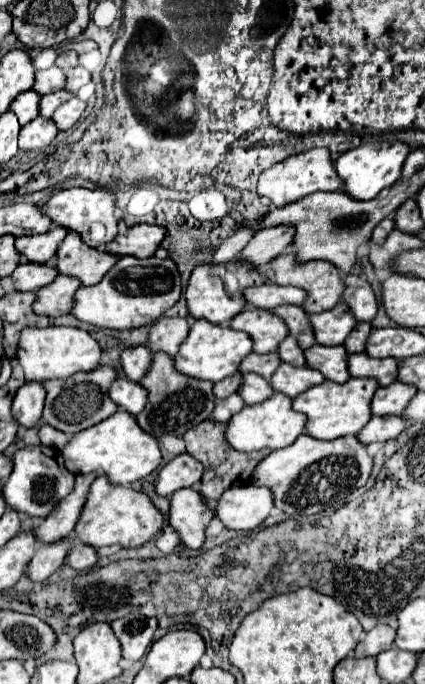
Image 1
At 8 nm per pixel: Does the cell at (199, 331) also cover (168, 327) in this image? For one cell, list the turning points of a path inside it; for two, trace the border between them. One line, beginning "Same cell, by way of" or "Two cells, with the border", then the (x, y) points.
Two cells, with the border (173, 357), (177, 354), (177, 351), (180, 349), (180, 344), (184, 342), (184, 340), (188, 337), (188, 332), (190, 331), (191, 326)

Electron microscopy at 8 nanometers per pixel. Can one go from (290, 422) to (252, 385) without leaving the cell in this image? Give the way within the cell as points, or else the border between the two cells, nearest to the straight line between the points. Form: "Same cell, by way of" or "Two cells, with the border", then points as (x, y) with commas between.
Two cells, with the border (245, 405), (253, 406), (265, 402), (266, 400), (268, 400), (268, 398), (270, 398), (270, 396), (272, 396), (272, 394), (275, 393)

